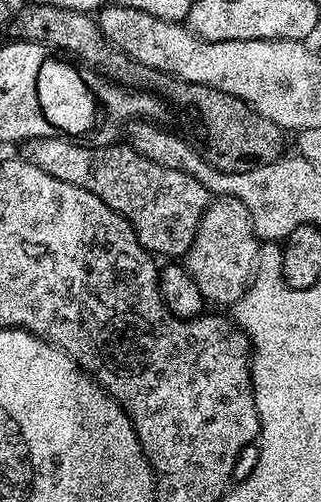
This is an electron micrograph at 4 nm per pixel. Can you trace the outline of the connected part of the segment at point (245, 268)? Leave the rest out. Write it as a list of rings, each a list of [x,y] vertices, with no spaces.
[[[216,196],[207,206],[185,258],[189,275],[193,275],[193,283],[201,287],[204,302],[234,306],[251,284],[251,274],[255,272],[260,244],[245,203],[241,203],[241,199],[236,197]]]

